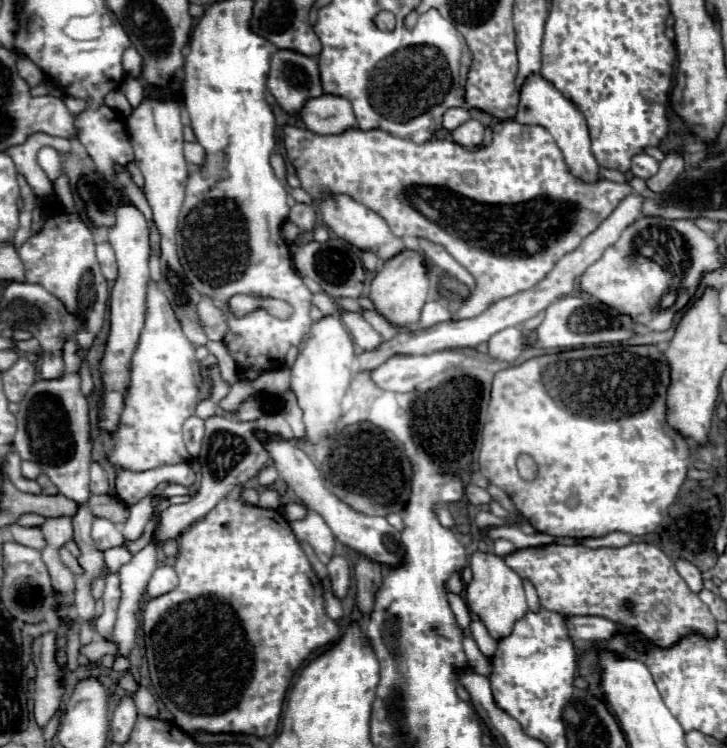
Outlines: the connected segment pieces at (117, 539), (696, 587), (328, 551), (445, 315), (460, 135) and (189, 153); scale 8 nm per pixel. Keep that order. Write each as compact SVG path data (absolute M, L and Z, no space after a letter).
M95 518L93 520L93 530L91 530L91 538L95 540L95 546L105 552L109 548L117 548L123 546L125 538L121 534L121 528L117 524L113 524L107 518Z
M677 560L675 562L675 568L677 568L679 576L687 582L687 586L689 586L691 592L699 594L703 590L703 578L701 578L701 572L697 570L695 564L691 564L687 560Z
M307 508L307 516L303 520L297 520L297 522L291 522L291 528L297 536L299 542L309 542L311 548L315 550L317 558L327 564L333 556L333 548L335 548L335 538L333 538L333 532L331 528L325 524L325 520L313 512L311 508Z
M429 300L421 312L421 320L419 320L419 326L427 328L427 326L433 326L433 324L439 324L439 322L445 322L445 320L451 320L453 318L453 312L445 306L445 304L437 304L435 300Z
M471 118L465 124L461 124L459 128L455 128L451 132L451 136L453 136L453 140L457 144L461 144L465 148L475 148L475 146L479 146L483 142L483 132L485 132L483 124L479 120Z
M187 142L187 144L185 144L185 160L187 160L187 162L201 164L203 158L205 158L205 152L203 152L203 148L201 148L197 142Z

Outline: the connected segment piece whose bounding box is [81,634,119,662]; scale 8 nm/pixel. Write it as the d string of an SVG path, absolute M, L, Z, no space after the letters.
M95 634L93 642L87 644L87 646L83 646L81 652L83 652L89 660L95 660L95 662L99 662L105 654L119 656L119 648L117 648L117 644L115 644L113 640L107 640L107 638L99 636L99 634Z

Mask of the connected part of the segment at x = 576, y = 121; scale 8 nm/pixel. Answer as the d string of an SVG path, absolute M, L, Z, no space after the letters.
M529 76L527 84L521 88L519 98L521 98L519 112L517 112L515 120L519 124L547 128L551 132L551 136L555 138L557 146L561 148L569 172L575 178L579 178L581 182L589 182L589 184L597 182L599 180L599 164L591 152L591 138L589 138L587 122L581 116L581 112L567 98L563 98L561 92L557 92L553 88L553 84L549 84L543 76Z

